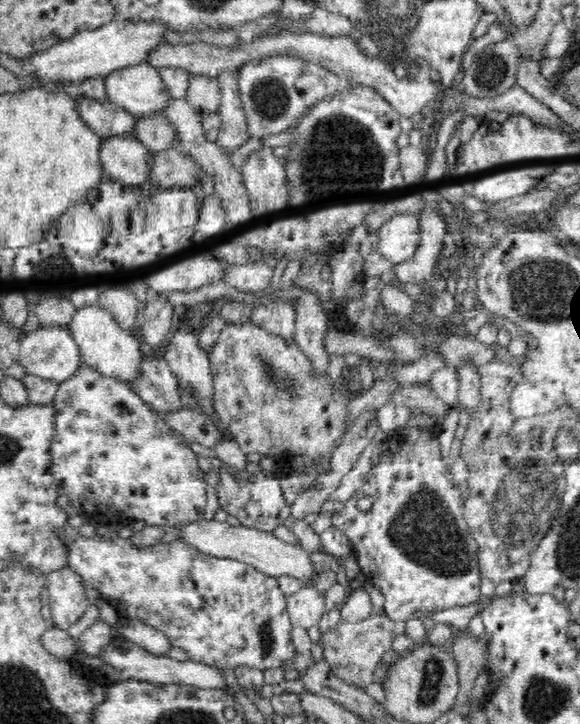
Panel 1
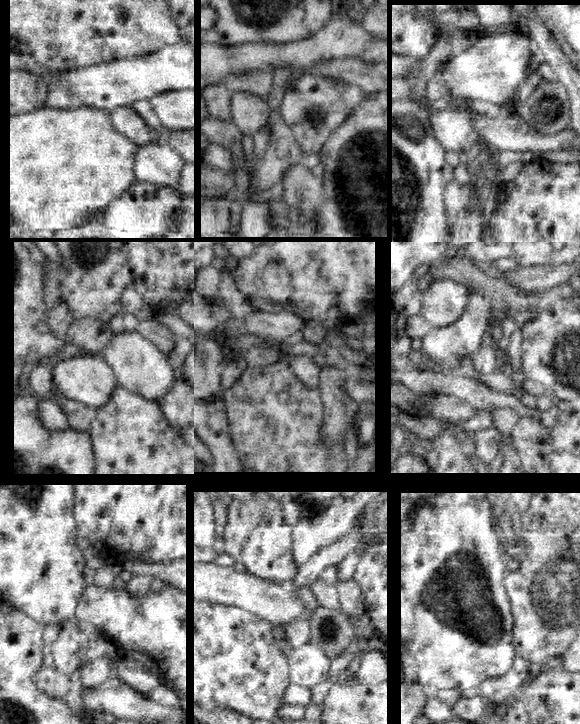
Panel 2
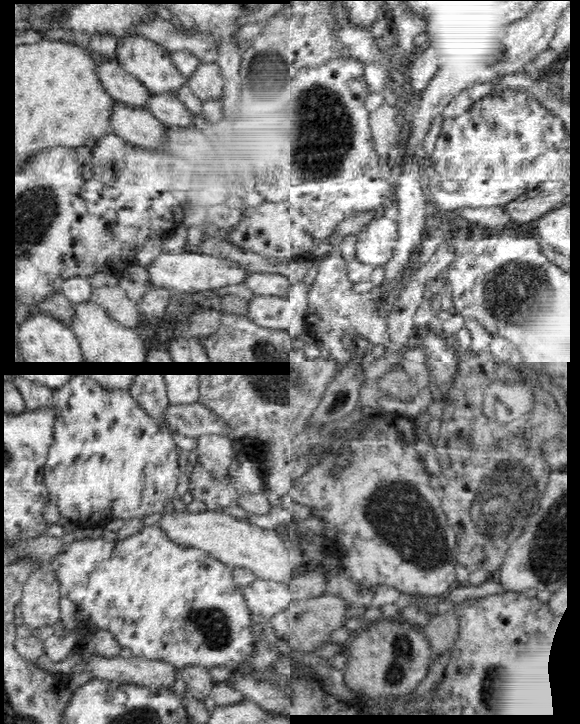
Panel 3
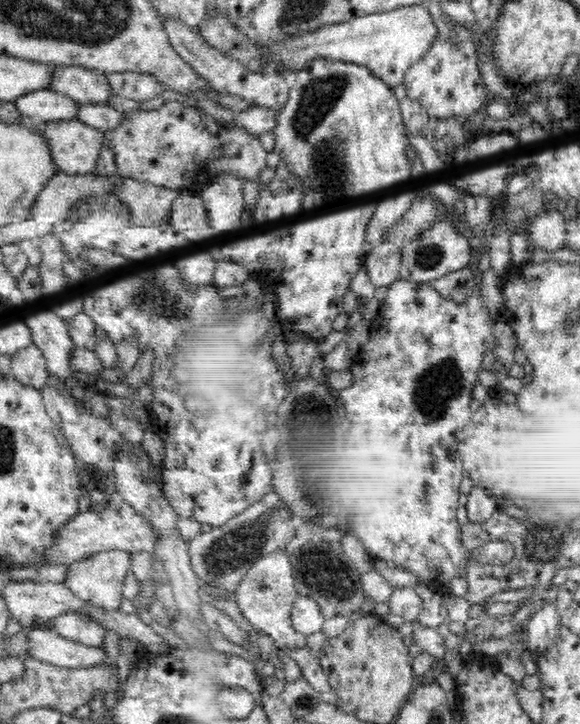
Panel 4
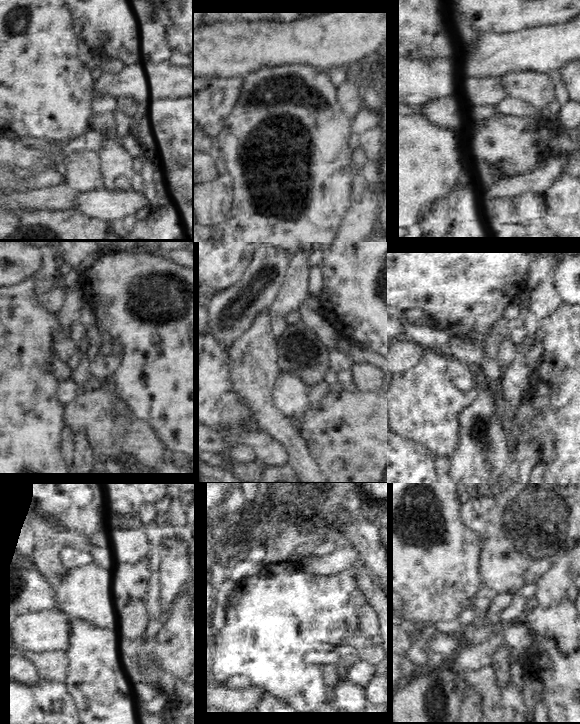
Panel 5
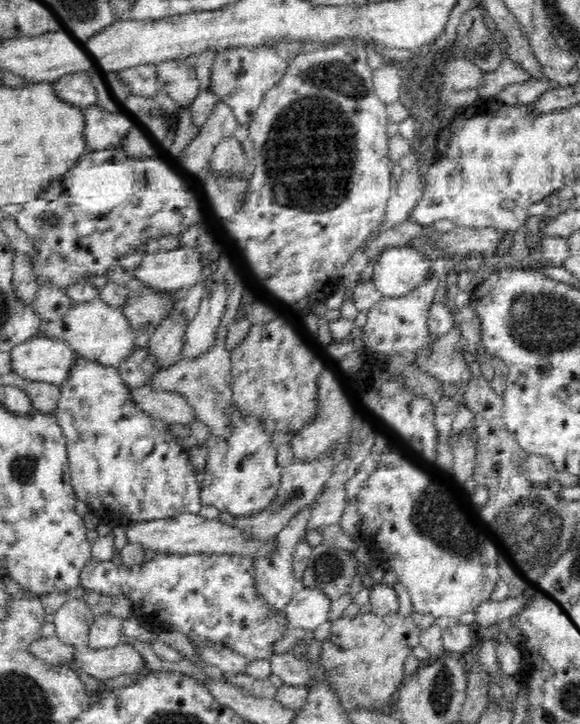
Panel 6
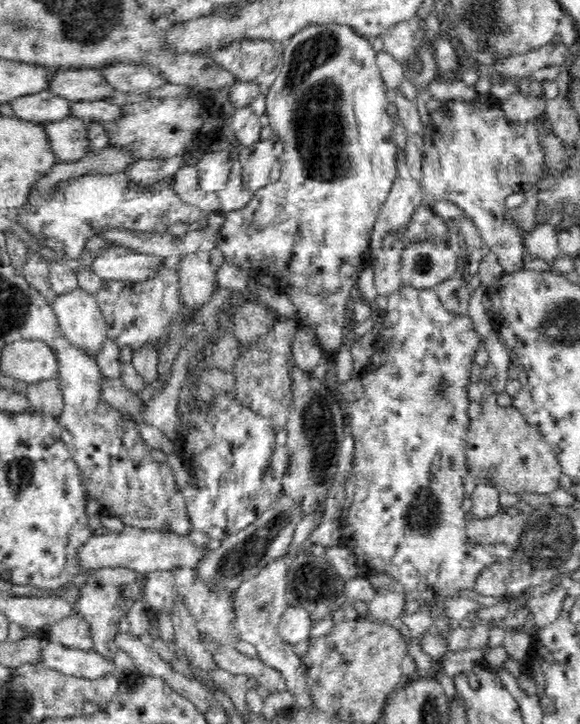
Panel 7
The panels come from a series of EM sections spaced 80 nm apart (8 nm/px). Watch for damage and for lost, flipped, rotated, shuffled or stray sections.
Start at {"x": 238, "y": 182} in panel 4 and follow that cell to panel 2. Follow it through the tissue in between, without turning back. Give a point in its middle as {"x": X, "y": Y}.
{"x": 255, "y": 224}

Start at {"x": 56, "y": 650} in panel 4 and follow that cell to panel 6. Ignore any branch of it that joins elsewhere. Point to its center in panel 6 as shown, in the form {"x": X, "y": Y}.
{"x": 124, "y": 659}

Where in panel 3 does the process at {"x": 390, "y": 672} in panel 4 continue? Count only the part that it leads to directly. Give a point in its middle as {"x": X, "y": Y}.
{"x": 302, "y": 624}

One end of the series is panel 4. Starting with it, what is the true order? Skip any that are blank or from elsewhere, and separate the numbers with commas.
4, 7, 5, 6, 2, 1, 3

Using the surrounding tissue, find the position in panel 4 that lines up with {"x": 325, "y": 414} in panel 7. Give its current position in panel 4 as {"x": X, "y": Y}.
{"x": 321, "y": 400}

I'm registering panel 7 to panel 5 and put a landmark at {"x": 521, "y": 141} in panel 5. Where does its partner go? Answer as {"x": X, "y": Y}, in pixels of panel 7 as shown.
{"x": 181, "y": 125}

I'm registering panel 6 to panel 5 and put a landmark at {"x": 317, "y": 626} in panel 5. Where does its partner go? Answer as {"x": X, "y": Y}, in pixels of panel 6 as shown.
{"x": 520, "y": 175}

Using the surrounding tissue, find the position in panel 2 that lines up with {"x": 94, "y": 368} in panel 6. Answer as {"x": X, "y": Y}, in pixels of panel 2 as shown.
{"x": 126, "y": 393}

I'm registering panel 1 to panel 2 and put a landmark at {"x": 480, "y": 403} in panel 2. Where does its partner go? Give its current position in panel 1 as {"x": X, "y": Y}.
{"x": 443, "y": 343}

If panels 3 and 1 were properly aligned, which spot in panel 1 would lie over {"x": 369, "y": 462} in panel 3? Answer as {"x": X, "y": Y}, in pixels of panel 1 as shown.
{"x": 397, "y": 486}

